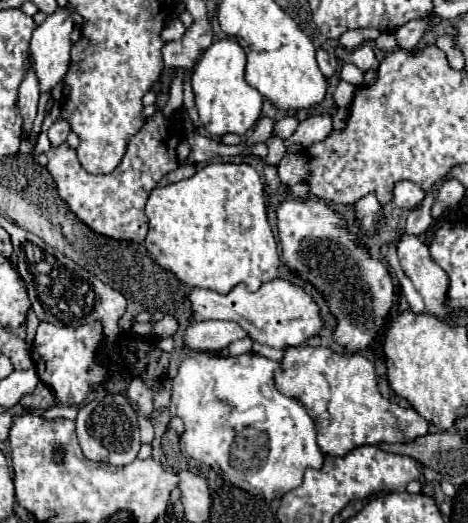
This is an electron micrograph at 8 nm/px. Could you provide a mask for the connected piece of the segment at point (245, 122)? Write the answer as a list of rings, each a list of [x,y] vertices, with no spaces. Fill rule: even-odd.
[[[222,39],[212,43],[200,57],[198,65],[194,67],[190,83],[196,97],[196,109],[210,135],[216,137],[226,133],[244,135],[250,127],[256,125],[264,97],[258,93],[258,89],[250,87],[244,81],[244,67],[246,53],[234,39]]]

